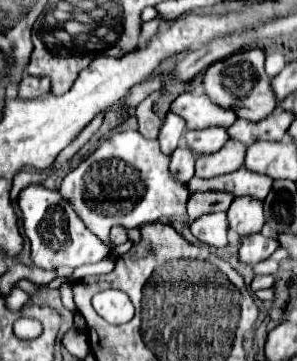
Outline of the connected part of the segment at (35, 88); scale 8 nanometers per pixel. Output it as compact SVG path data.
M25 76L19 82L19 96L21 100L33 100L39 96L45 96L47 92L51 92L51 82L49 78L35 78L35 76Z

